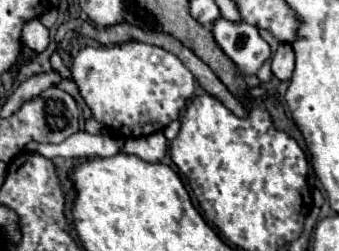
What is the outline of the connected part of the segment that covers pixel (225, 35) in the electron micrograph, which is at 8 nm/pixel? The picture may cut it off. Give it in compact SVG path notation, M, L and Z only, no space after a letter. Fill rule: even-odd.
M220 19L214 23L212 33L222 51L228 53L228 57L240 67L244 75L256 73L270 57L270 45L260 37L254 25L232 25Z

